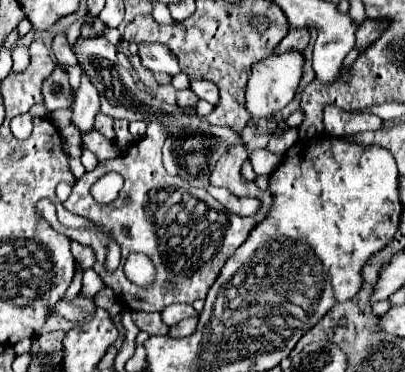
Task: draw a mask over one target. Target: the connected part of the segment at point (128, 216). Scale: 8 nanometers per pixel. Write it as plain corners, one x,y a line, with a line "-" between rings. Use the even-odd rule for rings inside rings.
153,121
153,123
149,123
147,133
137,143
133,143
125,153
121,153
119,157
115,157
111,161
99,161
95,171
85,173
75,183
75,187
73,187
69,199
63,203
63,207
73,215
87,217
91,223
99,223
99,227
71,229
71,227
57,223
59,233
63,233
69,239
75,239
83,245
89,245
91,231
103,239
103,245
99,245
99,247
89,245
97,255
93,269
99,273
99,277
105,281
105,285
113,287
113,291
123,299
121,303
125,303
125,307
131,311
161,311
173,303
193,303
195,299
205,299
209,287
215,283
225,261
247,239
249,231
267,217
267,213
271,209
271,199
273,199
269,189
261,191
253,181
243,179
243,175
239,173
239,165
247,159
245,143
233,145
233,149
229,149
229,153
221,155
209,181
211,181
211,185
225,187
231,193
253,195
253,197
261,199
263,207
253,217
237,217
237,215
229,213
205,189
193,187
181,177
169,175
161,161
161,147
163,147
165,139
167,139
165,127
159,121
-
109,171
117,171
123,175
125,185
123,185
121,193
131,197
129,205
123,205
123,197
115,199
109,205
99,205
93,199
93,195
91,195
93,183
-
121,227
129,227
131,237
125,237
121,233
-
109,235
121,247
121,263
119,263
119,269
115,269
113,273
109,273
105,269
-
135,251
145,253
155,263
155,281
147,287
137,287
123,273
123,263
127,261
127,255
135,253
-
169,279
175,281
177,287
173,291
163,291
163,281
169,281

